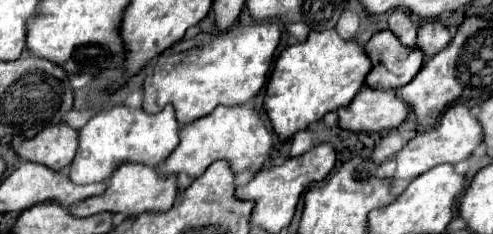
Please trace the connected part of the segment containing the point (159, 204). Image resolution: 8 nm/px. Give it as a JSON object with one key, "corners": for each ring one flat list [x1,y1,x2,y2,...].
{"corners":[[129,162,113,172,109,178,109,188,101,196,91,196,71,208,71,214,85,218,99,212,123,212,127,216,139,216,143,212,161,212,169,210,177,198,177,176,163,176,157,168]]}

